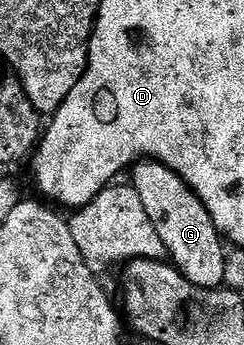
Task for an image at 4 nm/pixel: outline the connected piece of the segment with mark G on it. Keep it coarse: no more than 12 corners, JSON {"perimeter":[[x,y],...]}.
{"perimeter":[[130,170],[170,264],[197,287],[227,277],[225,241],[181,175]]}

